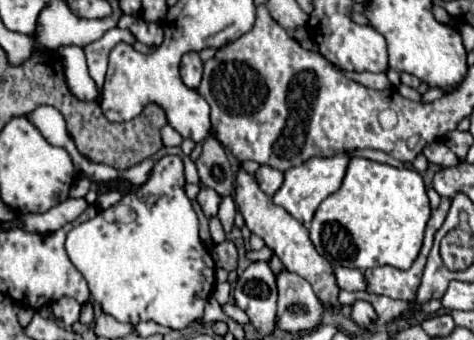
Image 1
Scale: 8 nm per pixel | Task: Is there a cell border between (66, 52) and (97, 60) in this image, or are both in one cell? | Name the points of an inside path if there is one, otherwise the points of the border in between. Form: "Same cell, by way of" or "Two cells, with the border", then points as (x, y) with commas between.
Two cells, with the border (83, 47), (83, 50), (85, 50), (85, 54), (87, 57), (89, 74), (91, 74), (91, 78), (93, 78), (95, 84), (97, 85), (99, 97)

